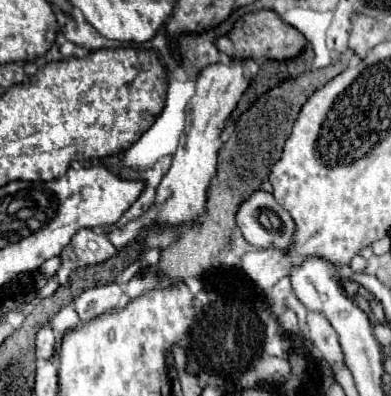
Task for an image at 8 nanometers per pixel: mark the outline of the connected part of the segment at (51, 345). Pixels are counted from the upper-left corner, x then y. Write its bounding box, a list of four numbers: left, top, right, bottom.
[37,325,55,359]

